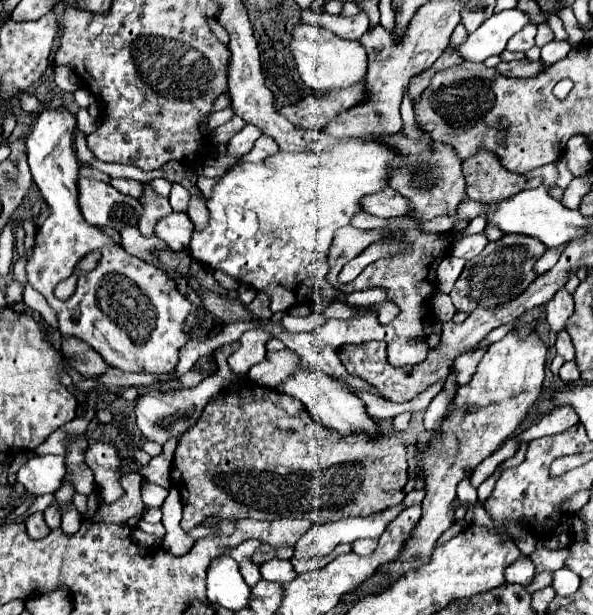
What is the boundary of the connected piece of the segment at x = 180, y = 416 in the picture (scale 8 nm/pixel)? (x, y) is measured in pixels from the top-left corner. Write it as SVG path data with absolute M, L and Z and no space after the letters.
M238 340L230 344L225 344L221 349L216 350L214 352L214 358L218 365L217 372L211 374L211 376L207 376L197 388L179 390L179 392L149 392L149 394L141 396L137 400L135 414L137 414L137 426L143 432L143 436L149 436L149 440L153 440L157 444L163 444L171 436L189 430L201 418L201 412L207 406L207 400L213 394L217 394L217 392L227 388L231 382L237 380L237 374L233 374L233 370L229 368L227 363L228 356L235 352L237 348L239 348Z

